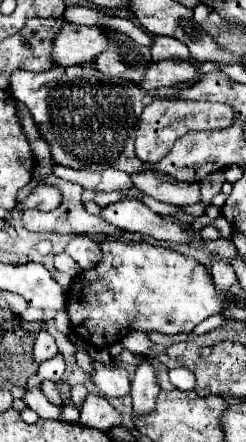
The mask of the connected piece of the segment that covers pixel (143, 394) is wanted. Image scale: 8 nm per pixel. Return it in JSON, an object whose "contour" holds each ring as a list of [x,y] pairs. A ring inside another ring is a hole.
{"contour":[[[140,361],[136,365],[136,375],[132,381],[134,381],[134,385],[132,385],[130,395],[134,401],[134,413],[148,415],[148,411],[154,409],[154,401],[160,393],[154,367],[148,361]]]}

